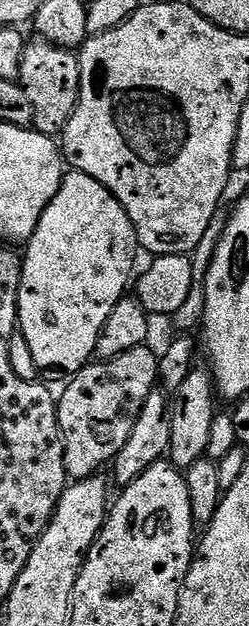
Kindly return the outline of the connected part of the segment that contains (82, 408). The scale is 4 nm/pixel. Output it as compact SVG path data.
M148 344L135 347L126 353L111 358L109 361L97 361L85 366L77 372L76 377L57 397L57 418L61 428L61 438L65 444L65 471L73 481L82 481L84 477L96 477L101 468L108 466L123 451L123 443L131 439L131 431L135 431L135 419L139 419L139 411L143 411L143 403L147 403L147 395L155 391L159 381L159 357L149 350Z

